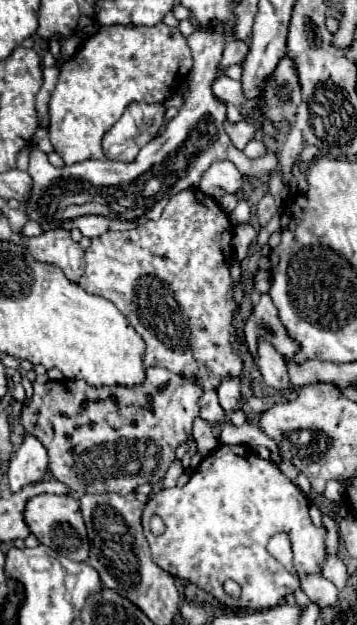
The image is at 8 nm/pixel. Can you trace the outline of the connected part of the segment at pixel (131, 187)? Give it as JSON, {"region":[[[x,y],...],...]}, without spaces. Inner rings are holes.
{"region":[[[210,21],[204,29],[196,27],[196,31],[188,37],[188,45],[194,55],[194,67],[190,71],[190,81],[192,81],[190,91],[184,95],[186,103],[178,111],[178,115],[166,125],[166,129],[158,135],[158,139],[152,139],[146,147],[142,147],[134,163],[98,159],[98,161],[82,161],[82,163],[74,163],[66,167],[54,167],[50,165],[46,153],[42,153],[40,149],[32,149],[28,173],[34,179],[34,187],[32,187],[30,201],[26,203],[28,217],[38,221],[46,231],[56,229],[56,227],[62,227],[62,229],[78,227],[84,237],[94,239],[108,229],[128,231],[128,229],[144,225],[146,221],[158,219],[168,199],[176,195],[178,191],[196,189],[202,173],[214,161],[222,161],[222,159],[232,161],[240,173],[247,178],[261,178],[262,175],[275,171],[278,167],[278,160],[273,152],[268,151],[260,159],[249,159],[242,151],[232,147],[230,141],[224,141],[228,139],[228,133],[224,129],[226,107],[214,99],[212,83],[216,79],[218,59],[222,57],[226,41],[228,41],[226,27],[220,21]],[[62,181],[70,181],[66,189],[60,189]],[[84,191],[88,191],[88,195],[96,193],[96,201],[106,205],[108,213],[104,215],[90,213],[90,215],[74,217],[74,219],[62,219],[60,207],[64,207],[64,203],[70,205],[76,199],[76,195]]]}

